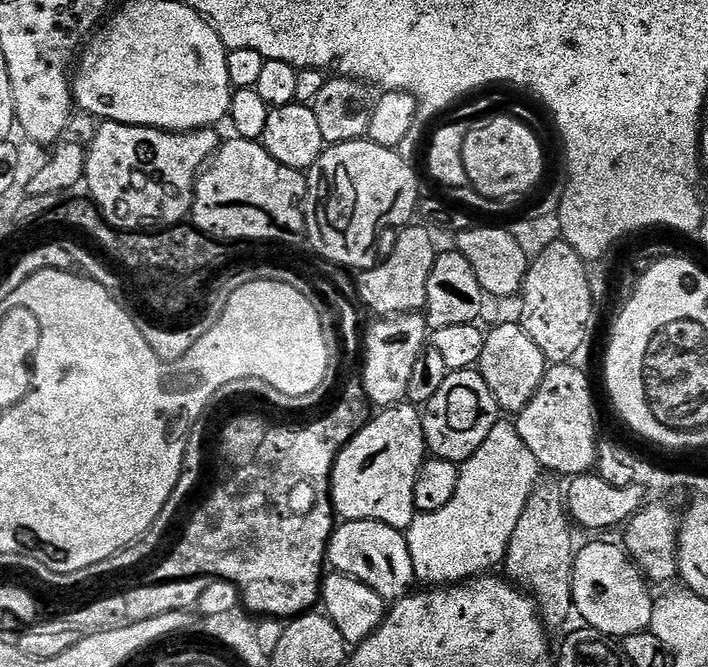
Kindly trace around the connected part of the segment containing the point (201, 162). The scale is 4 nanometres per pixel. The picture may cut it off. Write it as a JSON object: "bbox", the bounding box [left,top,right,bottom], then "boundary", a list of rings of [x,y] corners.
{"bbox":[84,122,222,233],"boundary":[[[104,122],[99,125],[101,128],[97,130],[96,137],[89,143],[86,148],[86,159],[84,161],[84,180],[86,188],[90,193],[91,199],[97,208],[104,215],[104,219],[112,225],[113,228],[119,228],[125,232],[139,233],[141,230],[167,230],[173,226],[179,225],[181,222],[189,219],[192,211],[192,193],[196,191],[196,177],[200,175],[202,169],[216,155],[221,143],[222,136],[216,133],[215,127],[197,128],[194,132],[166,132],[163,128],[136,128],[133,124],[113,124]]]}

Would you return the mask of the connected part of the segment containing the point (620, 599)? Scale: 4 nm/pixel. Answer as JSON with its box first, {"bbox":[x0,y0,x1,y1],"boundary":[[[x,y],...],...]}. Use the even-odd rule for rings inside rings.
{"bbox":[572,543,654,638],"boundary":[[[619,543],[616,544],[588,544],[585,548],[581,547],[574,562],[572,602],[575,615],[580,615],[587,627],[609,638],[623,638],[649,631],[654,603],[654,596],[648,593],[649,581],[632,563],[627,551]]]}

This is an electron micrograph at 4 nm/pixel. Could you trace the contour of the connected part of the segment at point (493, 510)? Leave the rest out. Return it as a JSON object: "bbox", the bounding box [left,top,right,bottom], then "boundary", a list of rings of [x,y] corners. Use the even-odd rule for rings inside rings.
{"bbox":[406,418,540,586],"boundary":[[[501,418],[494,430],[486,434],[486,442],[482,442],[482,446],[478,446],[478,450],[474,450],[474,454],[460,465],[454,498],[450,498],[442,510],[419,513],[414,522],[410,522],[406,535],[417,581],[424,586],[451,586],[471,580],[473,576],[491,573],[495,569],[492,567],[499,565],[508,552],[508,543],[518,526],[518,518],[522,518],[522,510],[526,510],[530,494],[538,487],[540,475],[540,464],[534,454],[530,454],[526,442],[522,442],[515,423]]]}

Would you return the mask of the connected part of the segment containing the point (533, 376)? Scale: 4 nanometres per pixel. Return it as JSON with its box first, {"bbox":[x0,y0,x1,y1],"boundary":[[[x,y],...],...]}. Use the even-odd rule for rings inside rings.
{"bbox":[478,323,549,414],"boundary":[[[519,323],[500,324],[485,335],[478,371],[505,413],[518,414],[528,405],[538,386],[542,386],[542,378],[549,367],[542,350],[534,346],[534,338],[530,338],[530,334],[526,334]]]}

